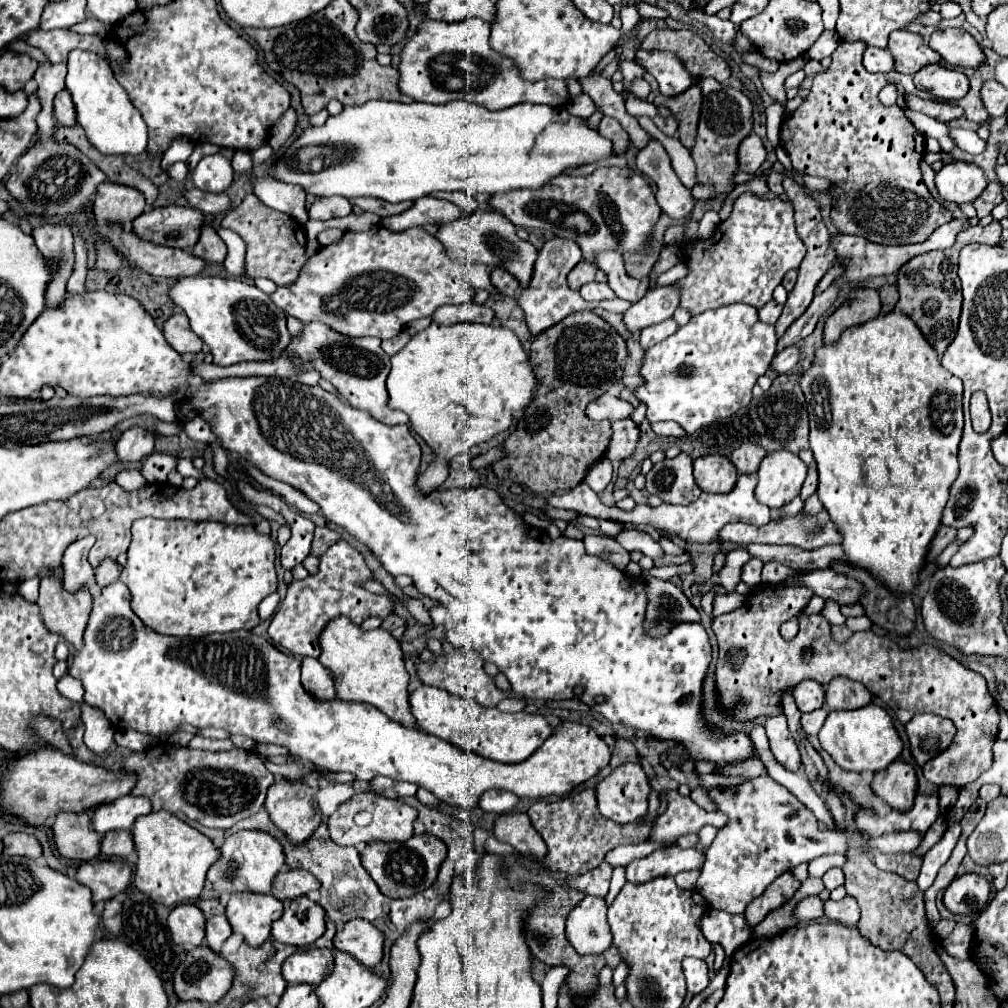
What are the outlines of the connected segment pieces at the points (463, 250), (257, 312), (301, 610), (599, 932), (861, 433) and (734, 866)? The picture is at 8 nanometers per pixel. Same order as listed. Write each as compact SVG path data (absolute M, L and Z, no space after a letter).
M475 210L469 216L461 216L455 222L449 222L437 230L437 240L445 246L445 252L451 260L461 264L489 264L503 266L507 272L517 276L521 286L527 286L533 274L533 264L537 260L537 250L531 242L523 242L515 234L515 226L495 210Z
M221 276L181 278L171 286L169 296L189 316L193 332L209 346L213 364L231 366L247 360L275 360L291 342L291 334L285 326L285 314L265 292L245 280Z
M339 540L321 556L319 574L307 576L305 580L297 580L289 586L287 596L273 614L271 626L267 630L271 640L281 644L295 656L319 658L321 648L317 638L331 618L349 616L355 624L361 624L369 616L385 618L387 614L393 612L391 600L379 594L371 594L359 586L361 580L371 580L371 578L373 574L367 568L361 552L357 552L345 540Z
M585 896L567 916L567 940L579 956L601 954L611 946L607 904L603 898Z
M893 310L889 314L879 314L879 318L873 318L865 324L847 328L841 338L833 344L825 344L815 350L813 364L807 372L803 372L801 380L801 390L805 394L807 402L807 412L809 412L809 424L811 424L811 434L809 434L809 444L819 468L819 488L817 494L829 512L831 520L839 526L843 534L843 550L849 558L851 564L869 570L873 576L881 578L887 588L893 588L895 592L911 592L919 572L925 564L925 556L929 550L929 544L941 524L941 512L949 500L949 486L955 482L959 474L959 464L957 464L957 448L961 442L961 432L963 432L963 408L961 408L961 394L963 394L963 384L957 376L949 374L941 362L933 346L925 342L921 330L917 330L915 322L907 316L901 314L899 310Z
M771 776L753 778L741 786L727 786L727 788L711 788L711 798L715 800L717 808L729 816L729 822L725 828L719 830L717 838L713 840L711 848L705 854L705 864L701 868L701 876L697 880L697 890L701 896L709 902L711 908L723 910L729 914L743 914L747 904L761 896L763 890L779 878L785 870L799 866L801 862L811 862L817 856L825 854L845 854L849 848L861 848L867 850L867 840L855 830L855 824L851 820L849 832L839 834L825 830L821 832L817 828L817 820L811 818L811 810L807 810L785 786L777 784Z

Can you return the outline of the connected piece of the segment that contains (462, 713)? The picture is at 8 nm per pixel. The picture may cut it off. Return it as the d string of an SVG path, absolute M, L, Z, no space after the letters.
M419 686L409 696L409 704L419 730L457 746L463 752L473 752L503 764L517 764L527 760L551 736L553 724L559 722L551 714L509 714L497 708L483 708L473 700L451 696L449 692L433 686Z

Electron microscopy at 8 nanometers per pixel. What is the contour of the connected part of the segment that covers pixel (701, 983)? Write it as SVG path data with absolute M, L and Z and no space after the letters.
M685 958L683 960L683 972L687 978L687 990L691 994L699 994L707 988L709 976L707 976L707 964L699 958Z

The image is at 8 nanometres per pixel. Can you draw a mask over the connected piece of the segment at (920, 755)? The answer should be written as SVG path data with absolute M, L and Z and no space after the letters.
M917 714L905 724L911 754L919 766L943 752L955 736L955 726L951 720L935 714Z

